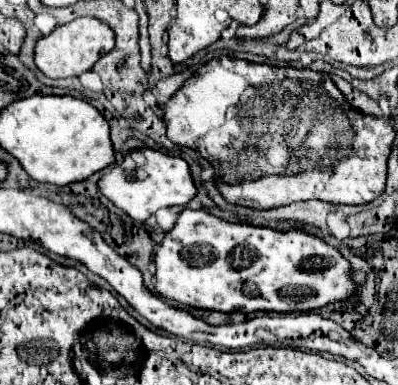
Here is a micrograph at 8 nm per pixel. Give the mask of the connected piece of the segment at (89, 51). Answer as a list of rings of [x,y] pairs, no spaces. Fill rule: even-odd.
[[[77,18],[57,26],[49,36],[41,36],[35,46],[35,64],[49,78],[71,78],[91,70],[95,62],[115,48],[115,32],[97,18]]]

